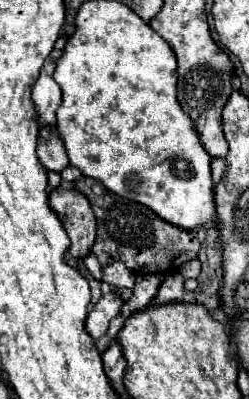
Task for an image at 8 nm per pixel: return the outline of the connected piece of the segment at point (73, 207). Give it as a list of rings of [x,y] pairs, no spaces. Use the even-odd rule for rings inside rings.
[[[55,188],[49,196],[49,206],[59,214],[59,218],[63,220],[63,228],[69,234],[71,246],[67,256],[81,258],[89,254],[95,242],[97,220],[87,198],[75,188]]]

